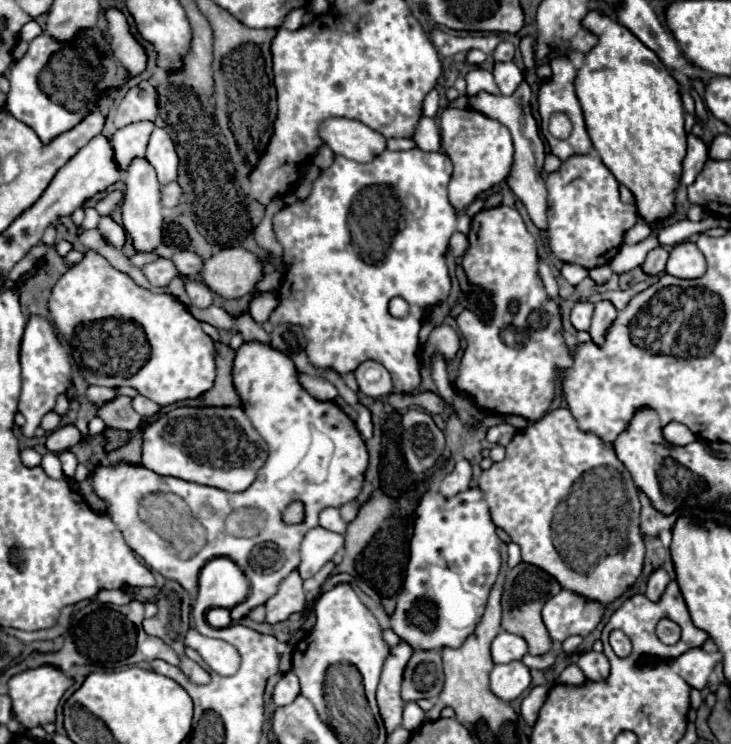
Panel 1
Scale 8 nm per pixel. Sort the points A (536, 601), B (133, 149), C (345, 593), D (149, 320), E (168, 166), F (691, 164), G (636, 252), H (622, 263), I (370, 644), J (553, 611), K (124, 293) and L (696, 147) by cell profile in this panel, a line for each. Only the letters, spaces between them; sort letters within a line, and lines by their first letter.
A
B
C I
D K
E
F L
G H
J

